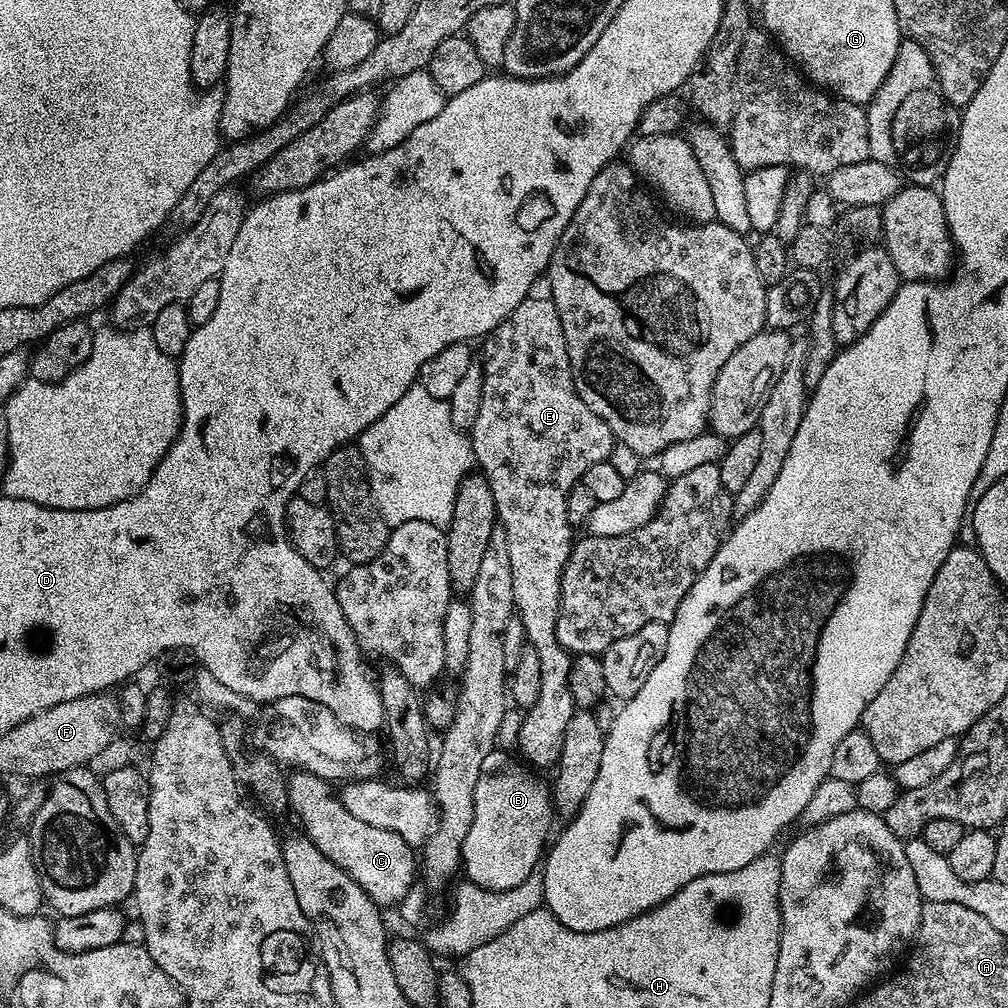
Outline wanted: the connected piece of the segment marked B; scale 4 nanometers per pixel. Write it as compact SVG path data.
M493 750L482 762L484 773L478 778L478 786L474 790L474 822L470 826L470 834L466 834L460 855L466 880L488 891L510 890L537 871L550 840L548 831L552 828L552 816L554 817L549 785L544 785L536 777L539 775L525 767L519 759L511 760L506 753L500 751Z

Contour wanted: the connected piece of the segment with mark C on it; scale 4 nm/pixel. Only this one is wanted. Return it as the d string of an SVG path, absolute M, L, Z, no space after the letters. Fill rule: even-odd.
M293 771L287 777L288 807L300 816L303 835L346 872L377 906L403 905L409 899L412 883L418 880L418 856L410 845L390 830L378 830L354 818L341 803L333 785L314 773ZM293 775L293 776L291 776ZM333 788L333 792L332 792Z

